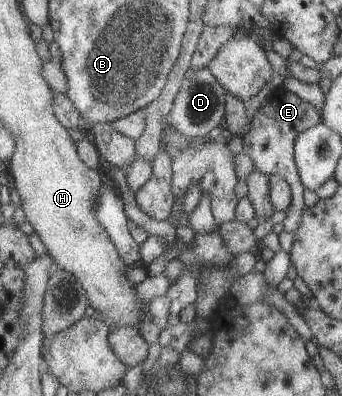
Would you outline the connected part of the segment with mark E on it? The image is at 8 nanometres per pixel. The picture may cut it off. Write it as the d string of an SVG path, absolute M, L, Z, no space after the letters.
M284 86L278 87L267 100L263 109L253 116L252 131L244 138L245 150L253 158L255 166L262 173L282 176L290 185L294 198L284 218L286 232L295 234L300 230L302 217L307 208L305 202L306 186L303 184L300 168L296 163L296 140L302 133L323 123L324 115L320 108L310 103L304 94L291 92Z

